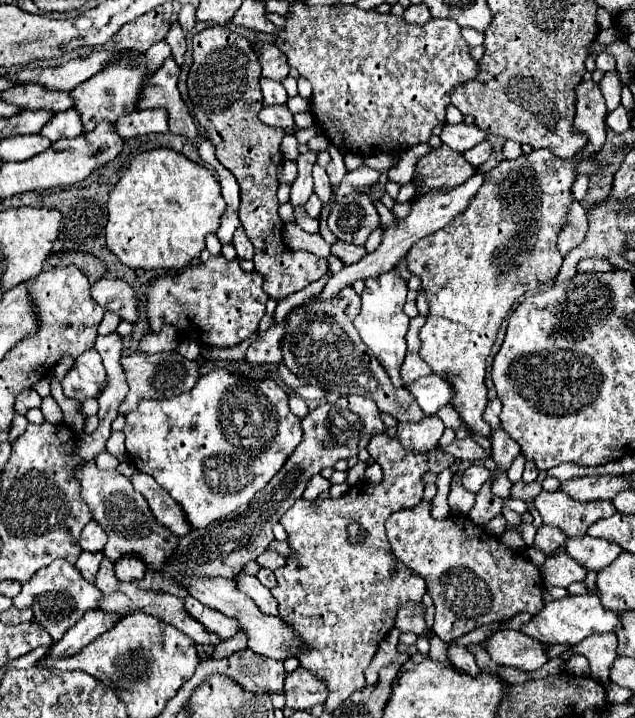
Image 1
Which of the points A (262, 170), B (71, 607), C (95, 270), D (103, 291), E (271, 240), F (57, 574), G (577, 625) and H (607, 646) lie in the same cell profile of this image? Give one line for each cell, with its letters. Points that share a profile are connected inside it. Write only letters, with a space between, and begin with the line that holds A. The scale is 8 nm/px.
A E
B F
C
D
G
H

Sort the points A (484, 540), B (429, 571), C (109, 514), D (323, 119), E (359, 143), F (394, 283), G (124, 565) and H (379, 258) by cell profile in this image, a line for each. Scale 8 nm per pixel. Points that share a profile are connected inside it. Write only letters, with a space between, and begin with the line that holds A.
A B
C
D E
F
G
H

